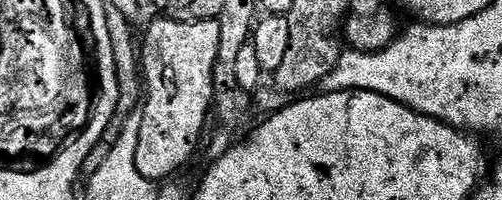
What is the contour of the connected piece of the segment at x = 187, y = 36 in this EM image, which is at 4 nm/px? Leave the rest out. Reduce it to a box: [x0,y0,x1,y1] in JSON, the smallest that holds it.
[136,16,221,184]

